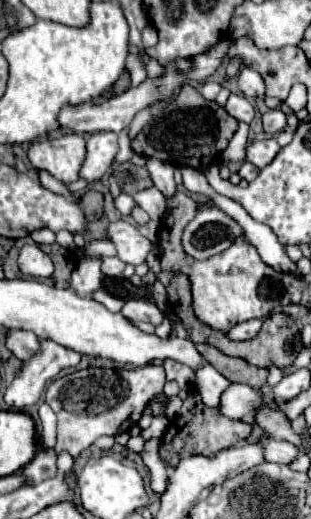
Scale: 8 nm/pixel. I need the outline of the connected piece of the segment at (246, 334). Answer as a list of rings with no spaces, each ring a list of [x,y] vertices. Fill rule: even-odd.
[[[246,320],[246,322],[240,322],[236,326],[232,326],[228,330],[228,338],[230,340],[250,340],[258,334],[262,322],[260,320]]]

